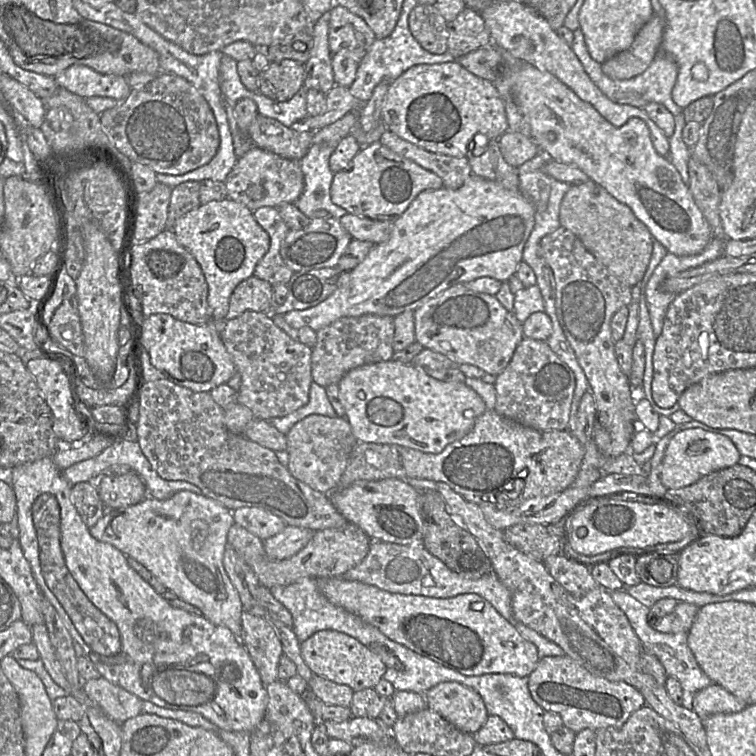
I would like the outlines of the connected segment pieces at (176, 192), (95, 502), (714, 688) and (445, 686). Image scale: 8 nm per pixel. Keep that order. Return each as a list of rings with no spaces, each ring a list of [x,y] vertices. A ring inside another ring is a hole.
[[[186,181],[171,188],[166,229],[172,231],[176,221],[200,206],[199,182]]]
[[[101,477],[74,484],[70,491],[71,501],[88,528],[94,526],[105,513],[105,506],[96,490]]]
[[[711,684],[695,694],[692,710],[703,719],[717,713],[736,713],[747,706],[743,700],[734,696],[724,687]]]
[[[442,682],[425,694],[426,708],[436,712],[458,730],[474,734],[489,716],[482,697],[457,682]]]

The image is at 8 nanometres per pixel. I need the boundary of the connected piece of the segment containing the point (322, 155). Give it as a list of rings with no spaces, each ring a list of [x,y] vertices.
[[[359,103],[356,109],[348,112],[336,122],[314,132],[312,144],[308,152],[299,160],[299,165],[304,176],[304,189],[300,197],[294,202],[294,205],[309,219],[315,217],[317,210],[326,210],[330,214],[330,217],[336,219],[348,214],[343,208],[331,201],[330,187],[334,173],[330,170],[329,158],[338,143],[355,129],[358,111],[361,106],[362,104]]]

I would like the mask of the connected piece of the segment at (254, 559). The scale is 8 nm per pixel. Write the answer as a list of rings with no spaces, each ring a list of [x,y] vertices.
[[[234,523],[227,533],[227,546],[242,557],[266,588],[286,586],[304,577],[341,577],[366,557],[370,543],[371,539],[359,526],[347,523],[341,528],[314,531],[311,540],[295,555],[284,560],[272,560],[264,550],[263,540],[245,528]]]

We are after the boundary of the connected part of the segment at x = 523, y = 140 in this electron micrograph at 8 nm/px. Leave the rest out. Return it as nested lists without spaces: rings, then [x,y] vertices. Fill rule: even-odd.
[[[507,131],[497,143],[504,161],[514,168],[518,168],[540,152],[529,136],[519,132]]]

